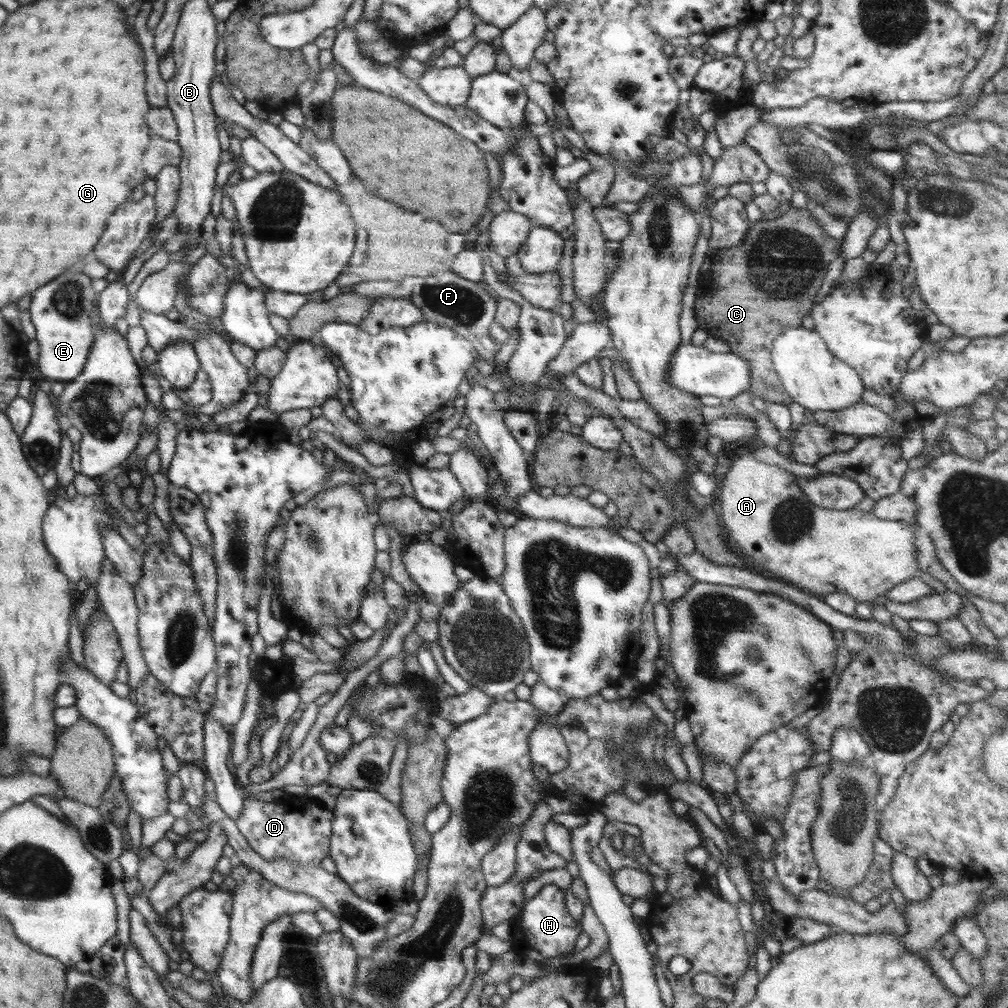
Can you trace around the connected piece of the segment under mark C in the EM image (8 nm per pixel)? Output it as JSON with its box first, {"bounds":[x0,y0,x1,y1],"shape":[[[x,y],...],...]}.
{"bounds":[694,206,841,406],"shape":[[[791,206],[786,214],[778,215],[774,220],[762,218],[758,222],[750,223],[749,230],[739,246],[720,249],[711,254],[707,268],[714,272],[714,278],[710,282],[712,290],[697,291],[700,300],[700,304],[694,303],[697,328],[705,330],[708,337],[725,341],[731,354],[736,354],[748,362],[752,376],[748,391],[752,396],[762,398],[767,403],[784,406],[793,402],[793,398],[786,392],[779,376],[773,370],[772,344],[780,333],[802,324],[804,317],[815,305],[815,296],[830,268],[830,263],[838,258],[840,250],[841,240],[828,236],[807,210]]]}

